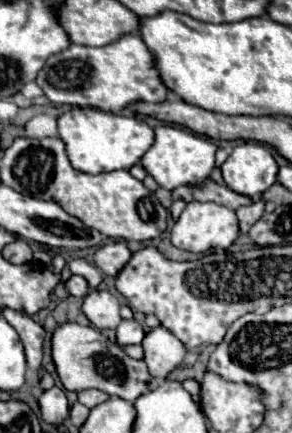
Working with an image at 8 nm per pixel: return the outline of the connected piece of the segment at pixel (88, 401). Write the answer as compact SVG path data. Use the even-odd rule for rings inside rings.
M83 390L83 392L79 392L79 402L85 404L87 408L95 408L97 404L105 402L107 398L109 398L109 396L103 394L101 390Z

